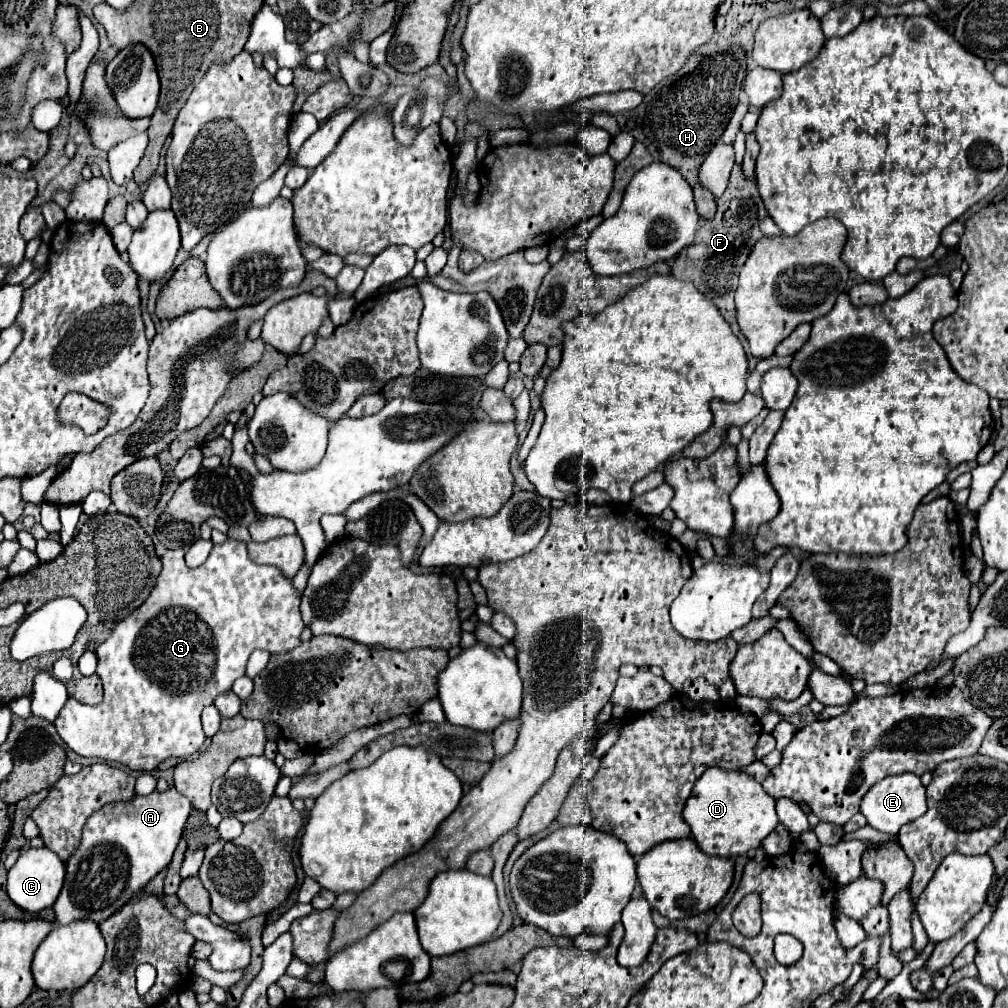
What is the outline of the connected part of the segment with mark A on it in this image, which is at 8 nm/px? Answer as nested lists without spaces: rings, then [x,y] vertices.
[[[174,787],[146,797],[134,795],[130,801],[108,803],[88,817],[80,845],[66,861],[64,887],[52,905],[56,921],[68,925],[76,919],[104,921],[116,913],[132,895],[142,889],[170,861],[178,845],[186,819],[192,811],[190,801]]]

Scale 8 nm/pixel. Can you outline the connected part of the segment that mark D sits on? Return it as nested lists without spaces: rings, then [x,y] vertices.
[[[712,767],[712,769],[706,769],[702,773],[702,777],[694,783],[692,795],[688,797],[686,807],[684,807],[684,819],[688,821],[688,825],[692,829],[694,841],[706,855],[736,857],[736,855],[748,853],[750,849],[760,847],[762,839],[774,831],[774,827],[778,825],[774,805],[776,805],[776,801],[762,789],[762,785],[756,779],[752,779],[750,775],[746,775],[744,771],[726,771],[720,767]]]

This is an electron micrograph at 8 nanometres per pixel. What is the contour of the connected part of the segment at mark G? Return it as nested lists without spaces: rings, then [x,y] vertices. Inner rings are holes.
[[[224,541],[222,545],[214,545],[212,551],[210,551],[210,557],[206,559],[204,565],[196,567],[196,569],[190,569],[186,563],[184,563],[184,549],[174,549],[174,551],[166,551],[164,557],[162,557],[162,571],[156,579],[156,585],[150,593],[150,597],[136,609],[132,611],[128,617],[124,617],[122,621],[116,623],[116,629],[112,631],[112,635],[96,649],[96,657],[98,657],[98,667],[96,667],[96,675],[100,677],[102,681],[102,687],[104,687],[104,699],[102,703],[98,705],[86,705],[86,703],[80,703],[76,701],[74,697],[68,697],[66,705],[60,709],[54,725],[60,733],[60,737],[64,739],[64,743],[78,755],[82,757],[100,757],[100,759],[106,759],[106,761],[116,761],[116,763],[122,763],[134,771],[152,771],[156,769],[164,759],[168,757],[186,757],[186,755],[192,755],[196,753],[206,735],[202,731],[202,723],[200,723],[200,713],[202,709],[212,703],[220,693],[226,693],[232,689],[232,683],[244,675],[246,671],[246,661],[250,657],[250,653],[254,649],[264,649],[268,653],[276,653],[276,655],[282,655],[284,651],[290,651],[294,649],[298,643],[300,643],[300,633],[306,625],[302,623],[302,617],[300,617],[300,593],[294,589],[292,585],[292,579],[284,577],[282,571],[278,571],[276,567],[268,567],[268,565],[258,565],[254,563],[250,557],[248,557],[248,551],[246,551],[246,545],[240,543],[240,541]]]

